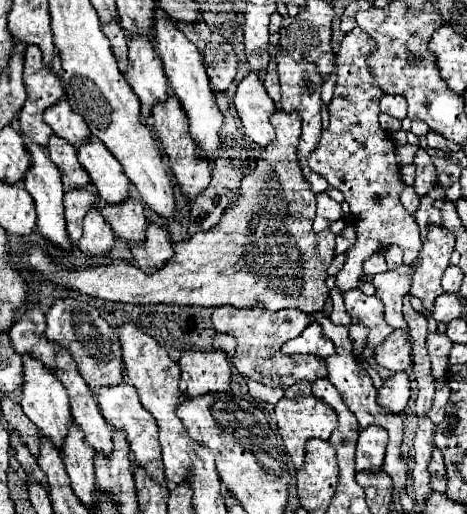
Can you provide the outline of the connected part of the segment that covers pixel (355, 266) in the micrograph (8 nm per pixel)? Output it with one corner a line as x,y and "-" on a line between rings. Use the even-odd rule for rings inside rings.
355,27
343,38
343,42
341,42
341,50
339,50
339,56
337,56
337,82
335,82
335,96
333,96
333,102
331,102
331,106
329,106
329,128
323,132
323,136
321,136
321,140
319,140
319,146
317,146
315,152
311,152
311,156
309,156
309,166
313,168
313,172
321,174
321,176
323,176
323,178
333,186
333,188
337,188
337,190
345,196
345,202
349,204
351,214
353,214
353,218
355,218
357,242
349,248
349,252
347,252
347,262
345,262
343,270
335,276
335,286
337,286
339,290
343,290
343,292
359,288
359,282
363,282
363,262
365,262
365,260
367,260
375,250
383,250
383,248
387,248
389,244
397,244
397,246
405,252
405,264
411,264
411,262
419,256
419,250
421,250
421,238
419,238
419,228
417,228
417,224
415,224
415,218
409,216
407,210
399,204
399,192
401,192
405,186
403,186
403,182
401,182
399,164
397,164
397,160
395,160
395,142
393,141
393,138
387,138
387,132
385,132
385,130
381,128
381,124
379,124
379,100
381,100
383,92
379,90
379,84
375,82
375,78
373,78
373,74
371,74
371,70
369,70
369,64
367,64
367,58
373,54
375,49
376,44
373,39
359,27

